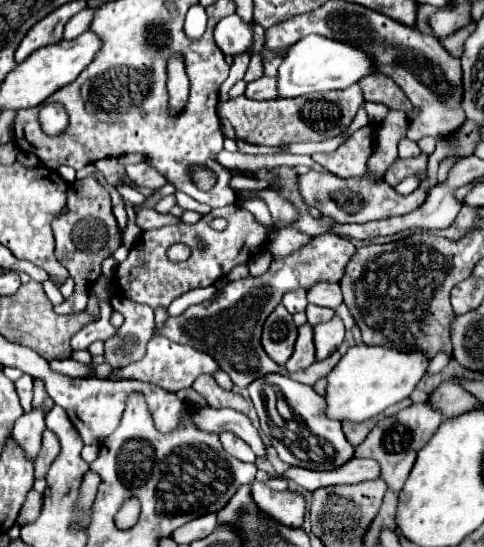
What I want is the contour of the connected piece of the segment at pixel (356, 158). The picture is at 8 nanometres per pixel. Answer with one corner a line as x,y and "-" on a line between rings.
366,125
358,129
342,147
338,147
334,153
314,153
312,159
320,165
326,165
330,173
336,177
356,177
366,173
366,161
372,153
374,141
376,141
376,129
372,125

